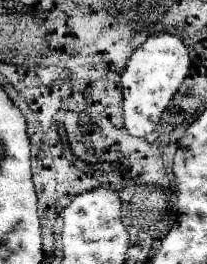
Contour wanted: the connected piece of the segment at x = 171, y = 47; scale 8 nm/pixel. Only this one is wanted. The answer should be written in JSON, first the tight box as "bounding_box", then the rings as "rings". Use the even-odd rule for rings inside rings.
{"bounding_box":[121,34,191,136],"rings":[[[157,34],[147,38],[129,58],[125,72],[121,74],[125,128],[133,136],[147,136],[159,126],[161,114],[175,96],[177,88],[185,80],[191,66],[187,46],[173,34]]]}

